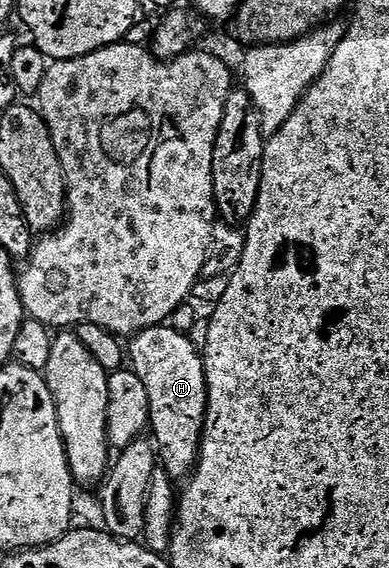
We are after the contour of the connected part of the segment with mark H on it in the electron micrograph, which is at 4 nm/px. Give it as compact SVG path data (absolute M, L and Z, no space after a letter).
M159 325L144 329L139 335L133 336L128 343L128 363L129 366L138 374L140 381L144 381L144 389L148 389L148 405L150 406L149 430L154 430L152 434L153 442L156 444L160 467L170 475L174 481L185 480L198 465L198 451L202 448L202 431L206 427L206 406L208 405L208 385L206 384L206 370L202 364L202 357L197 347L192 345L187 332L177 331L176 328L169 325Z

